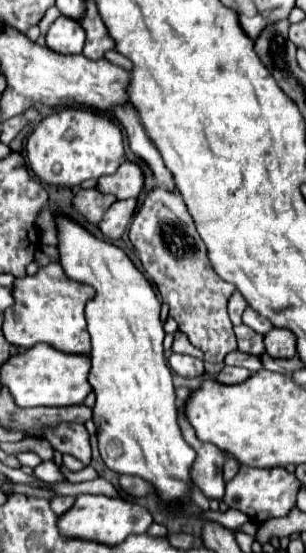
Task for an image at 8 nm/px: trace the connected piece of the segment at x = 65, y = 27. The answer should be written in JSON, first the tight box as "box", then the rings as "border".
{"box":[45,17,85,55],"border":[[[59,17],[45,37],[47,47],[61,55],[79,55],[85,45],[85,31],[73,19]]]}

